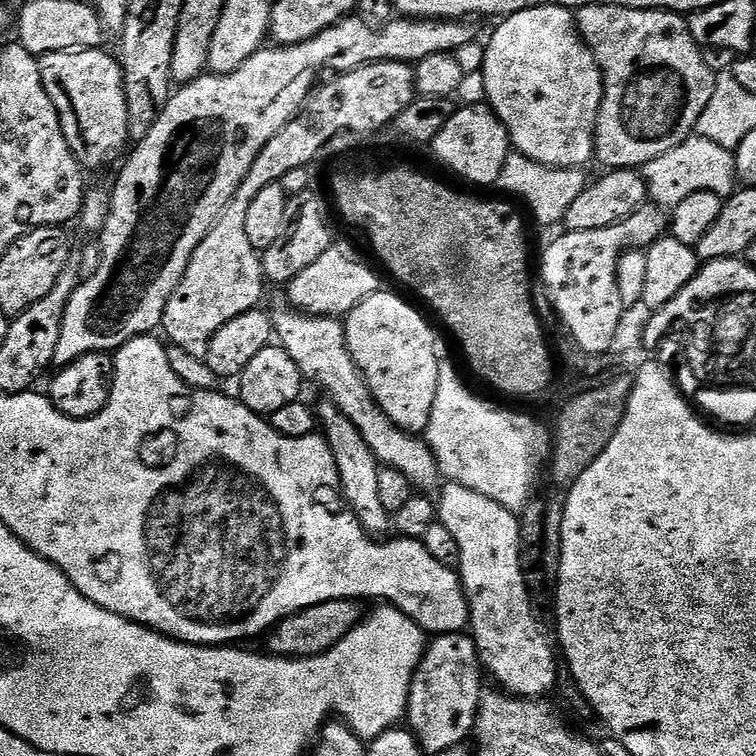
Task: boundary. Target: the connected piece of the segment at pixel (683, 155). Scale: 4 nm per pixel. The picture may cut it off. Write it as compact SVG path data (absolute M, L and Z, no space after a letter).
M697 136L689 137L674 150L644 164L640 173L648 187L651 201L666 210L676 208L683 199L698 192L710 192L727 198L735 193L735 184L738 184L735 153Z

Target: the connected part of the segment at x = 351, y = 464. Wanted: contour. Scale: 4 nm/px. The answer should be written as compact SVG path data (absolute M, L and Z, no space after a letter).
M321 400L321 404L318 404L318 424L334 454L334 462L338 462L340 491L365 530L373 537L383 537L387 533L384 531L393 527L394 520L386 506L382 506L382 494L378 491L378 474L382 465L366 444L366 438L358 432L358 426L354 426L344 411L332 400Z

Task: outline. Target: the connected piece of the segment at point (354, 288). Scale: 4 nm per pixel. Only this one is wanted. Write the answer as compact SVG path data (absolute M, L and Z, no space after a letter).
M334 242L326 250L326 254L318 258L318 262L313 262L307 270L302 270L302 274L298 274L298 278L294 278L286 285L289 300L287 303L295 311L306 316L344 318L363 300L381 291L381 288L382 284L376 277L375 270L370 265L363 264L350 245Z

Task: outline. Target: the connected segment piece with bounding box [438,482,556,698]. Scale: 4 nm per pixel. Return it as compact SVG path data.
M445 483L439 492L438 520L458 542L458 571L468 596L470 635L480 651L481 665L513 697L547 697L556 684L556 656L536 621L537 609L524 580L521 517L494 502L494 498L462 484Z

